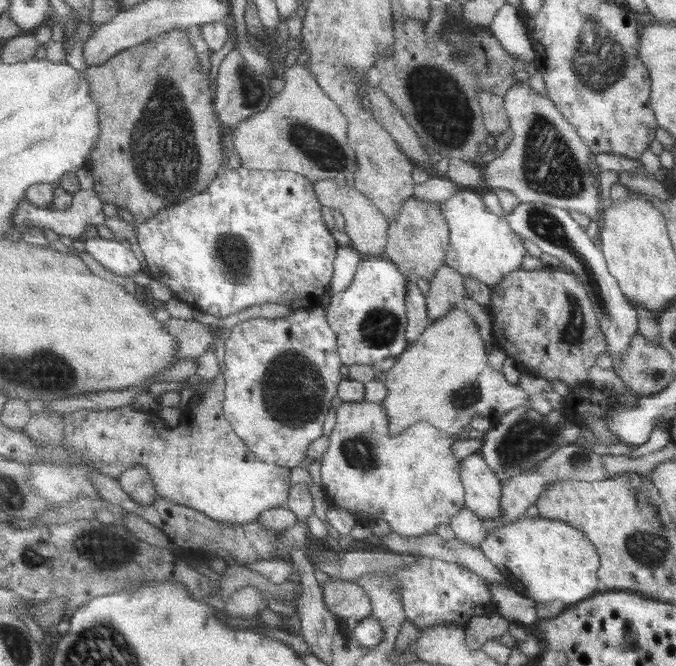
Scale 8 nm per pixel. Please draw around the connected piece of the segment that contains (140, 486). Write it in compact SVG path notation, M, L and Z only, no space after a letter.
M133 465L133 468L127 469L125 474L119 477L118 482L123 490L136 501L136 504L150 506L156 502L158 495L156 483L145 465Z

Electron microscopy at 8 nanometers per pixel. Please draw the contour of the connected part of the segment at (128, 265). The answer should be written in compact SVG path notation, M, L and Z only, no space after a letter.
M100 236L84 238L85 252L97 260L106 270L123 277L132 277L143 270L140 259L132 247L127 248L117 238L111 240Z

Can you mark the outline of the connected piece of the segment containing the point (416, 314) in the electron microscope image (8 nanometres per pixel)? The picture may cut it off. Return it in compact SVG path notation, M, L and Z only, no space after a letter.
M408 284L408 297L406 298L408 310L407 339L409 346L413 344L425 332L425 329L432 323L428 315L426 296L421 294L417 284Z

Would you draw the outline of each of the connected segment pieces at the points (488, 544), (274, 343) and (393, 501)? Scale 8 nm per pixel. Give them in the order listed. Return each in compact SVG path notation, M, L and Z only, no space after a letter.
M527 517L511 524L496 526L488 530L488 536L479 548L489 558L489 563L510 580L511 587L515 586L514 588L518 589L520 594L535 603L561 600L566 606L570 606L597 592L596 570L599 569L597 552L581 530L576 530L563 522Z
M318 306L292 309L289 315L275 319L248 319L232 327L230 336L222 343L222 362L227 381L224 409L233 429L263 462L290 469L299 466L308 458L311 444L324 435L327 414L343 380L338 338L329 324L327 310Z
M342 401L337 408L337 422L330 436L329 448L321 460L322 487L330 504L347 510L360 522L382 519L390 525L392 532L405 537L436 533L439 526L450 525L452 519L466 508L461 461L453 452L453 444L462 440L466 432L449 435L431 423L421 421L393 435L389 424L388 410L382 403Z

